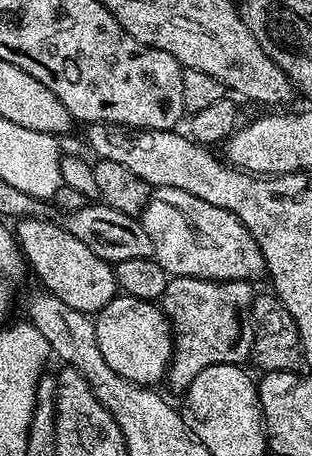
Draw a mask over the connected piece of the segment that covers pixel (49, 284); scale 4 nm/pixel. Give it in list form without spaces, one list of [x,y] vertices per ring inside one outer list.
[[[24,218],[17,223],[16,237],[18,248],[27,267],[34,269],[41,285],[49,290],[68,308],[76,308],[76,312],[94,316],[103,310],[113,299],[119,297],[119,286],[116,284],[113,265],[105,262],[92,248],[76,240],[72,232],[60,228],[57,221],[50,218]]]

